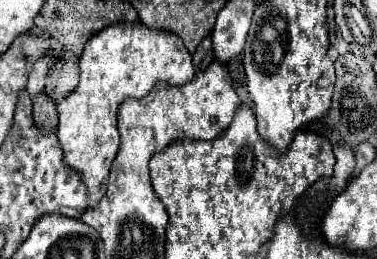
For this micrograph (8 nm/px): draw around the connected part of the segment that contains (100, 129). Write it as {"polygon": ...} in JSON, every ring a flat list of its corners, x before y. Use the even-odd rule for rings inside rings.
{"polygon":[[114,23,86,43,80,57,80,83,56,105,56,135,64,151,66,165,82,175,88,189,88,209,98,205,98,199,102,199,108,189,110,165,118,153,116,113,120,103,126,99,146,97,160,81,180,87,192,77,192,55,186,51,182,39,168,31,160,33,148,29,146,25]]}

